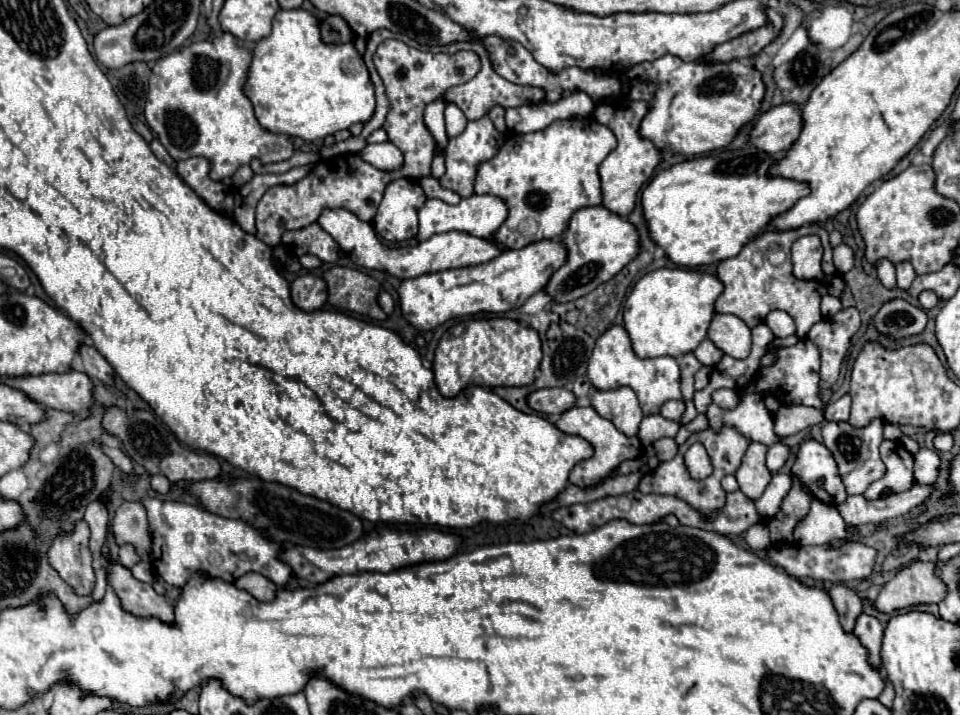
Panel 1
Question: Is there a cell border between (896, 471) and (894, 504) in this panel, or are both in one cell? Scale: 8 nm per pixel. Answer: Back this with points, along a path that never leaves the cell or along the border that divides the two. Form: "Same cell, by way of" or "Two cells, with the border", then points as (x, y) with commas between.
Two cells, with the border (863, 494), (863, 497), (870, 500), (879, 499), (879, 497), (884, 495), (908, 491), (916, 484)

